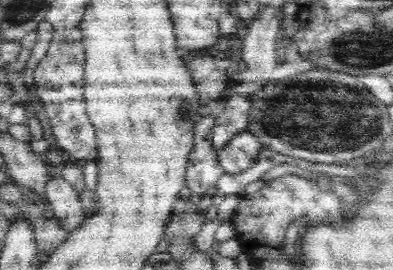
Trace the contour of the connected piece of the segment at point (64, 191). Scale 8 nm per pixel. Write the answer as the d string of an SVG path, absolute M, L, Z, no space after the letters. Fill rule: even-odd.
M51 176L44 193L53 218L68 234L73 233L86 217L79 194L62 176Z

